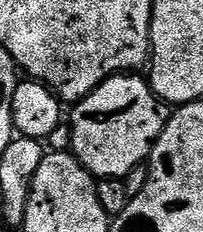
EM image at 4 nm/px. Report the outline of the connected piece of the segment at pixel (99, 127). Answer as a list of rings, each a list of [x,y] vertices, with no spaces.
[[[117,75],[108,77],[89,97],[83,97],[72,113],[72,146],[71,152],[77,161],[92,174],[93,178],[127,177],[134,167],[145,164],[152,146],[156,144],[166,127],[170,109],[165,102],[156,96],[147,80],[140,75]]]

